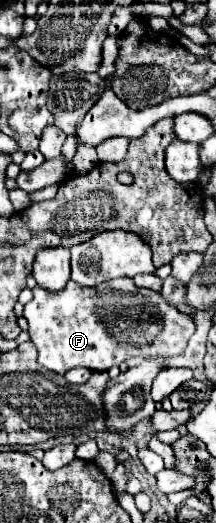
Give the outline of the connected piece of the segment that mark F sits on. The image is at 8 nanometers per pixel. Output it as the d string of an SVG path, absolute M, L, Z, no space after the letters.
M130 278L112 280L104 288L88 292L74 282L56 294L34 288L34 298L24 306L22 316L28 322L30 340L38 350L38 364L56 374L66 374L76 366L108 370L110 366L118 366L134 356L170 358L182 354L194 334L194 320L190 316L168 306L160 298L160 291L156 294L152 290L136 288Z

